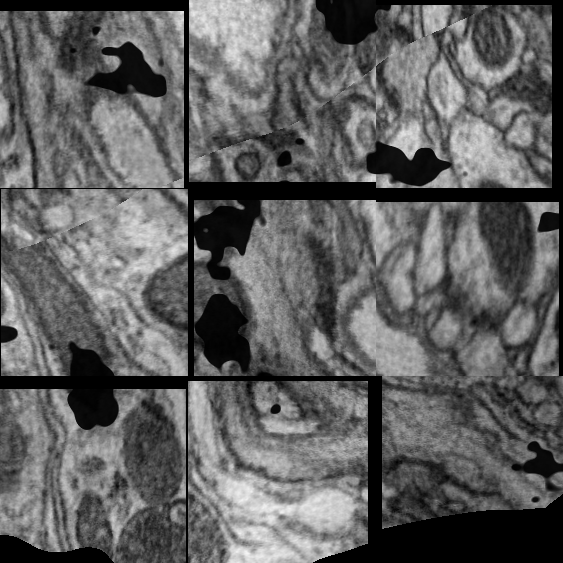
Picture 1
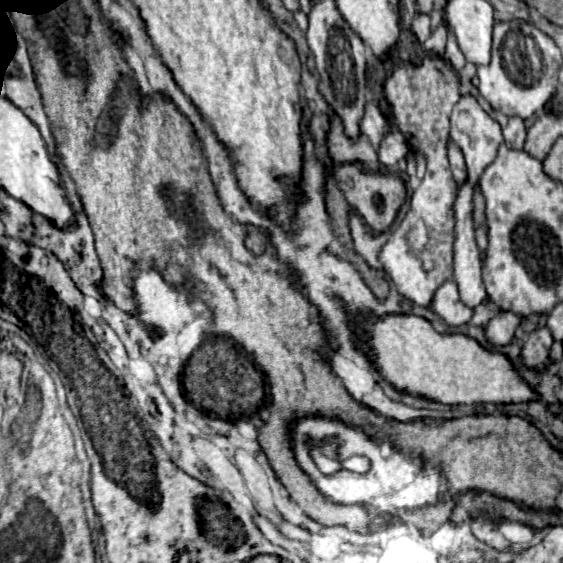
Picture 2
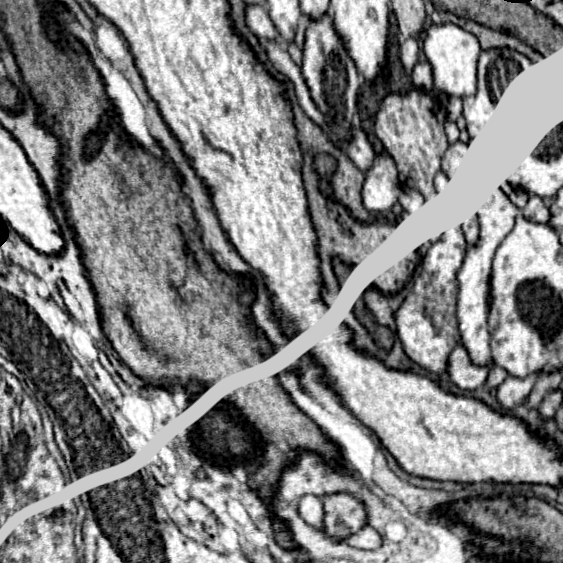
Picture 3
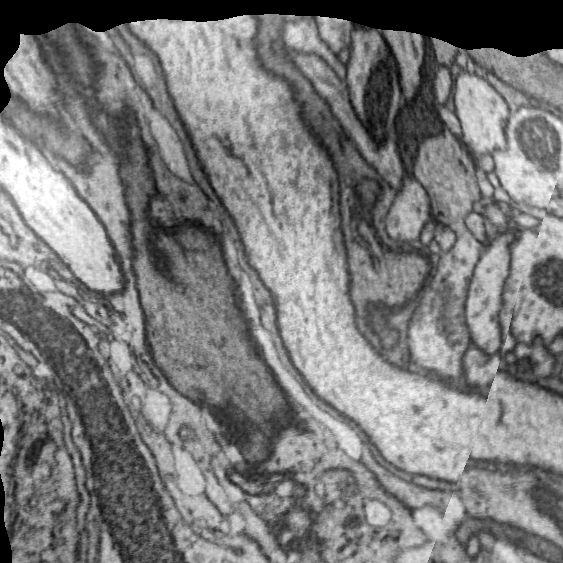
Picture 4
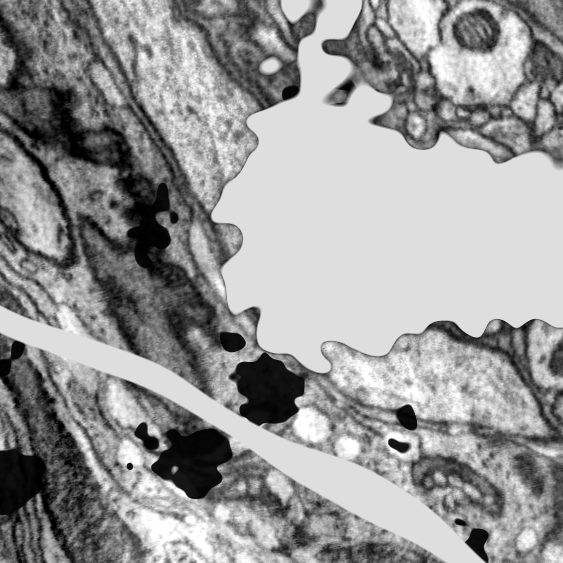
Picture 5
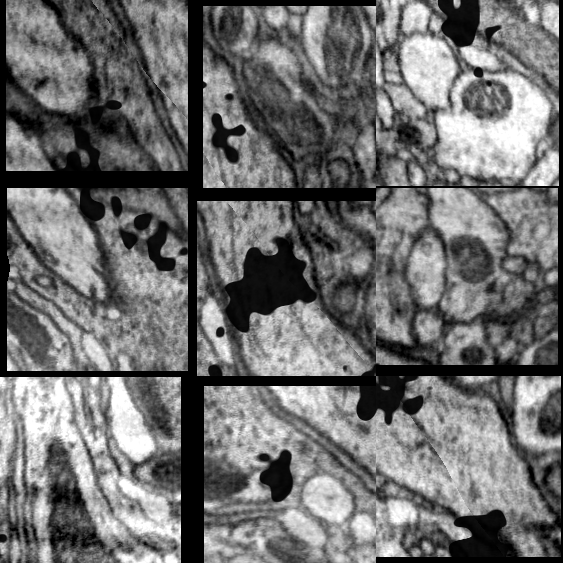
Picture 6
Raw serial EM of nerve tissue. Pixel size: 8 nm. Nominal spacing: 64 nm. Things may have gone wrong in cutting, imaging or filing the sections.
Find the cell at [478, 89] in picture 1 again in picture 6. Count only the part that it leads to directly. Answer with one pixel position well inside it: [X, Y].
[524, 210]

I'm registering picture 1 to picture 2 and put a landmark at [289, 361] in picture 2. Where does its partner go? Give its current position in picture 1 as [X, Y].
[264, 300]

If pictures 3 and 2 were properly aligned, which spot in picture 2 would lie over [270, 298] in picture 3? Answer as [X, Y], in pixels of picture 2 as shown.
[276, 254]

